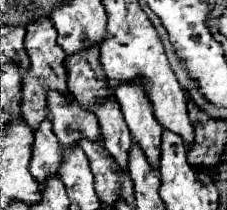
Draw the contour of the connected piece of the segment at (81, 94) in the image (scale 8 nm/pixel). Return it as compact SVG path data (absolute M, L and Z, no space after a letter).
M96 45L82 49L78 53L66 55L64 67L68 69L66 71L68 73L68 89L90 111L94 107L94 99L102 99L108 93L112 95L110 89L102 89L102 87L108 87L108 79L102 73Z

